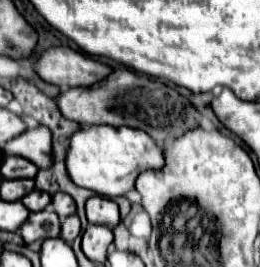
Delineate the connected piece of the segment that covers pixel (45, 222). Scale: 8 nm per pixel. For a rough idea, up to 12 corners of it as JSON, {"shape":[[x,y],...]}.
{"shape":[[51,208],[31,212],[19,228],[27,244],[61,232]]}

